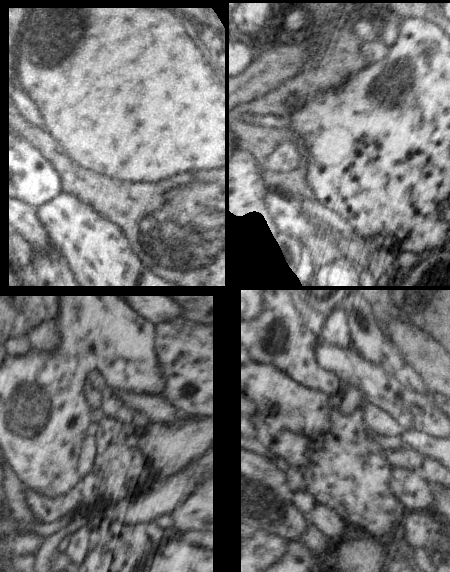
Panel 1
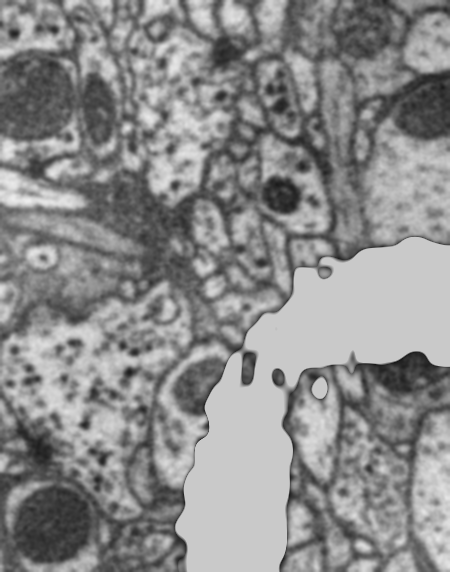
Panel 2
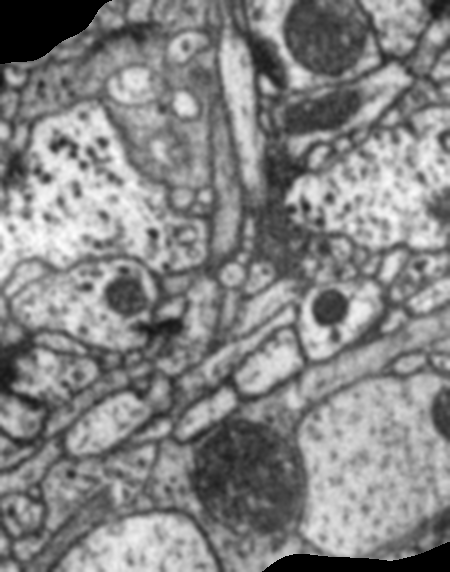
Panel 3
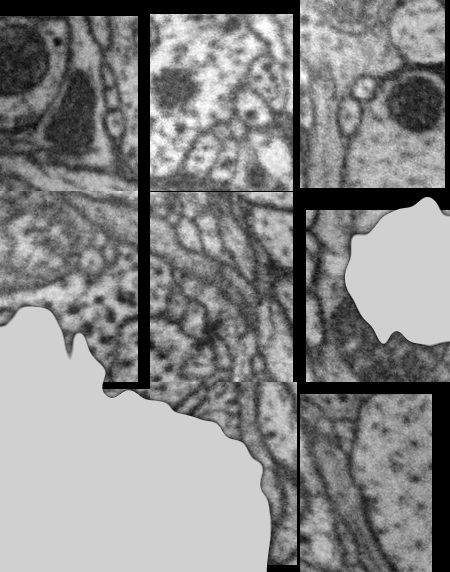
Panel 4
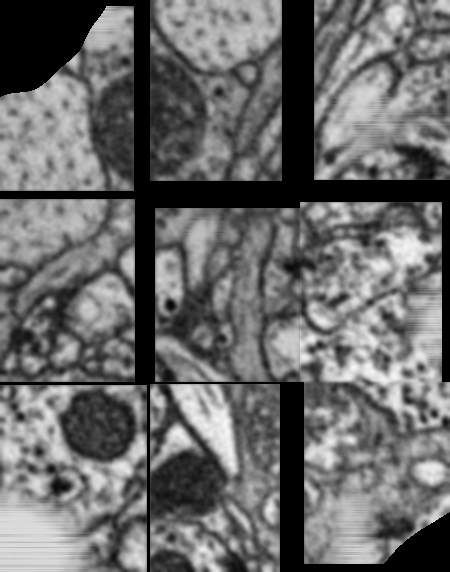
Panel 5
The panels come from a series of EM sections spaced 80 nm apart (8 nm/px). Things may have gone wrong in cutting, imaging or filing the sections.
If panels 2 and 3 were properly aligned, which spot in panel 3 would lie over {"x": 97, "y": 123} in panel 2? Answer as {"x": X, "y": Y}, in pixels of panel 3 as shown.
{"x": 331, "y": 108}

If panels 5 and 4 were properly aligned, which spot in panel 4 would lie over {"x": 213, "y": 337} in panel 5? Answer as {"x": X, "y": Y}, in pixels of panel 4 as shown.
{"x": 196, "y": 224}

